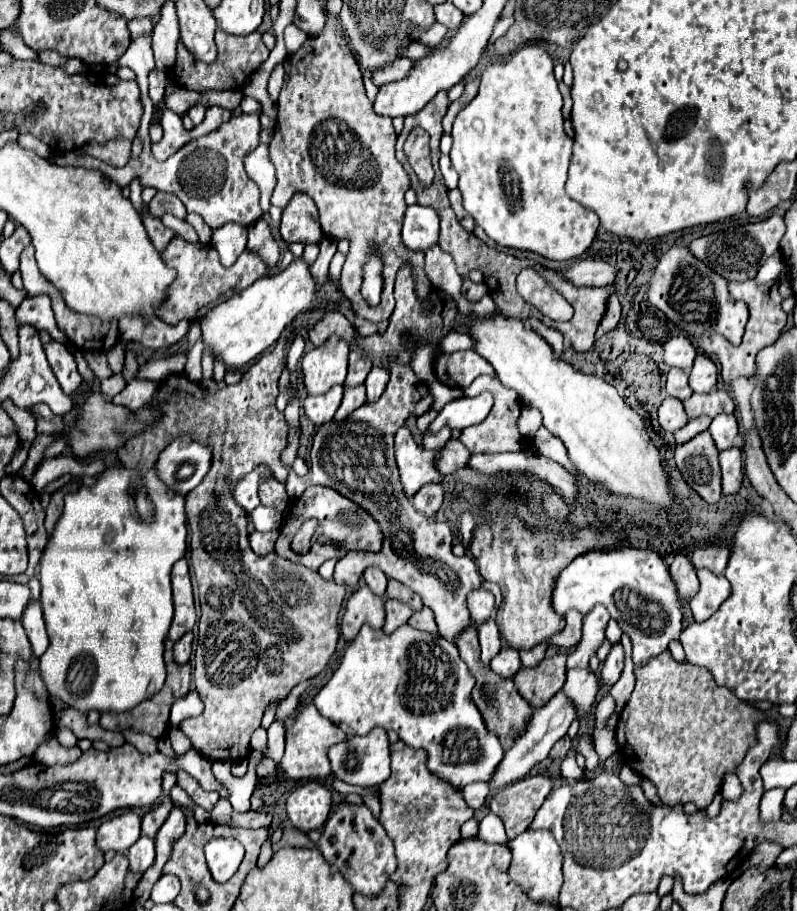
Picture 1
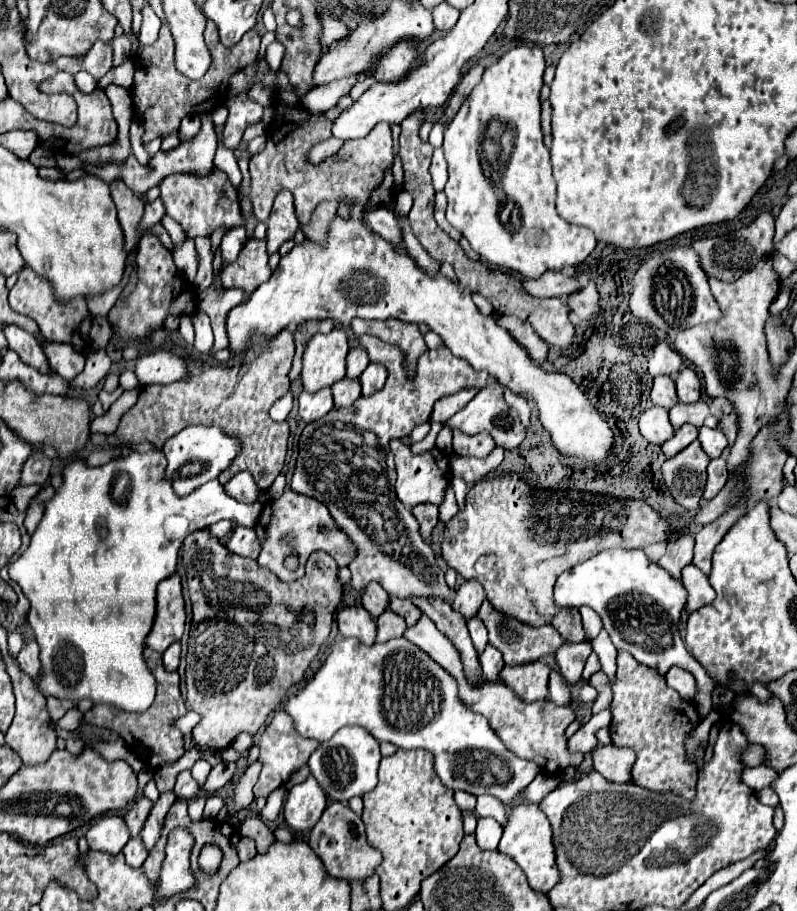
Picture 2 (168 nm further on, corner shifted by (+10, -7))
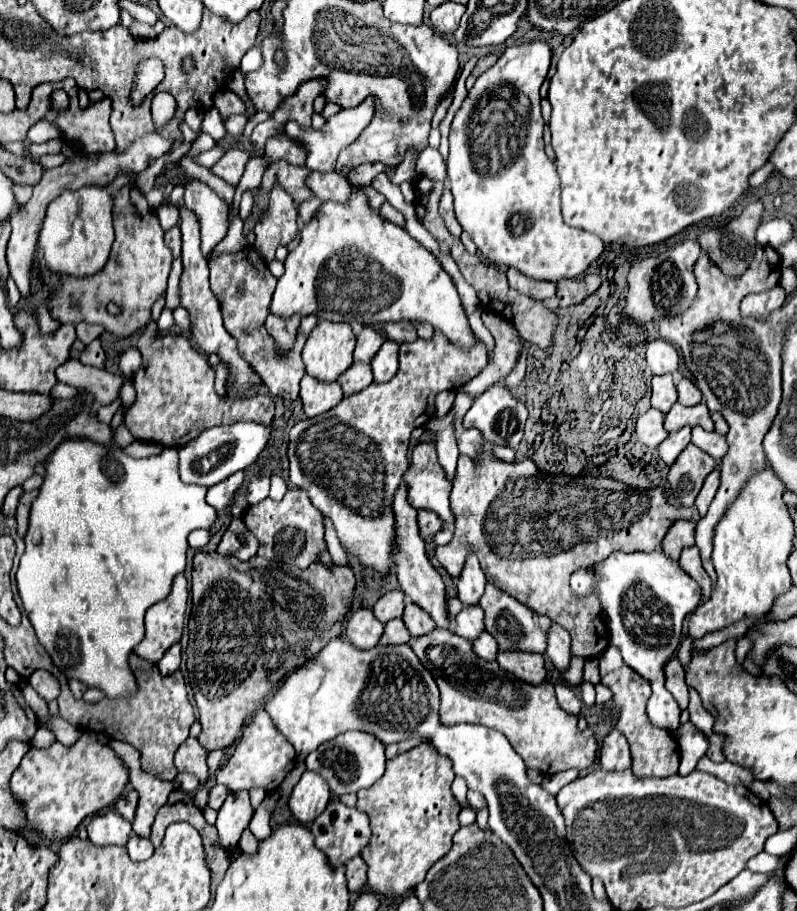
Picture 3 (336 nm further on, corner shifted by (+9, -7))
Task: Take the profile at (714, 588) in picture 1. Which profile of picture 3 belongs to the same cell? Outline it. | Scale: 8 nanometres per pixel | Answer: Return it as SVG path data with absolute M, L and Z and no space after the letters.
M697 546L693 548L685 548L681 552L681 558L679 558L679 566L701 586L701 592L703 592L703 600L709 600L711 596L711 588L713 588L713 582L711 578L707 576L707 572L703 570L701 566L701 560L699 560L699 550Z

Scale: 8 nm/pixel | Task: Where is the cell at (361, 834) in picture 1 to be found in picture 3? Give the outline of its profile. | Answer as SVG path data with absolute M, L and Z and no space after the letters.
M331 800L321 816L315 818L311 824L311 832L315 836L315 846L329 858L333 866L347 864L347 860L361 854L361 850L369 844L371 830L369 830L369 818L359 812L357 808L349 808L339 800Z

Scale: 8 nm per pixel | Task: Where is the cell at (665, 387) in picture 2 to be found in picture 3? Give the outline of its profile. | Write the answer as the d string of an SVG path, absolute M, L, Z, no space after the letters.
M663 374L663 376L653 376L651 380L651 406L661 410L663 414L667 414L671 410L671 406L677 402L677 390L675 390L675 382L671 374Z

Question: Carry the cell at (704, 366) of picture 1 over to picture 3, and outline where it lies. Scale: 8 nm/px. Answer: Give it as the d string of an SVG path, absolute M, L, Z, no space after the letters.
M683 378L677 384L677 392L679 392L679 404L683 406L695 406L701 402L701 392L689 378Z

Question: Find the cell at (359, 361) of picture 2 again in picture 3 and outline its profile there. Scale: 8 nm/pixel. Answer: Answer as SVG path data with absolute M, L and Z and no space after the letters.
M363 328L359 334L357 334L357 346L355 346L355 352L353 352L353 360L355 362L371 362L373 356L377 354L377 350L381 348L383 344L383 336L381 332L373 330L373 328Z

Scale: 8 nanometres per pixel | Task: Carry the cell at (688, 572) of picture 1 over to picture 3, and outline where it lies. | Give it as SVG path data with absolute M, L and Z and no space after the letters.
M677 520L663 540L663 552L671 560L679 560L679 552L683 552L683 548L691 548L691 546L695 546L695 522Z

